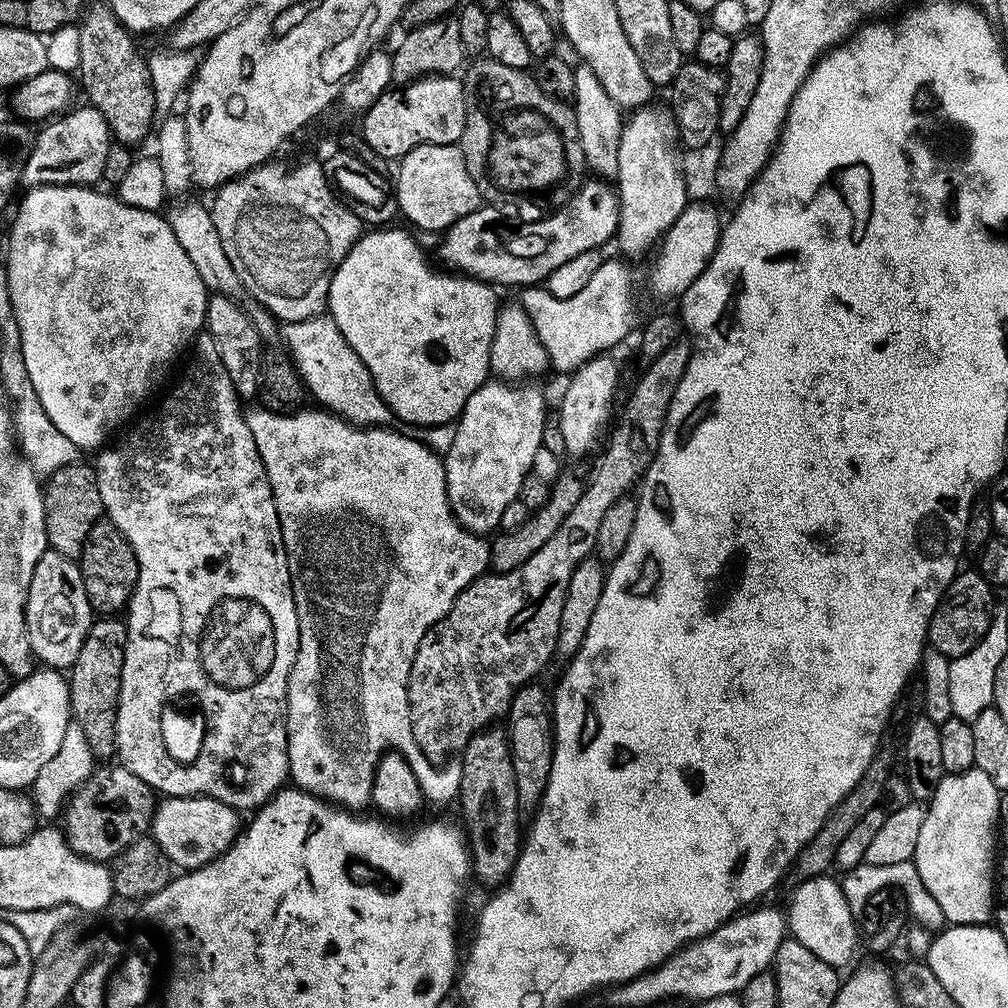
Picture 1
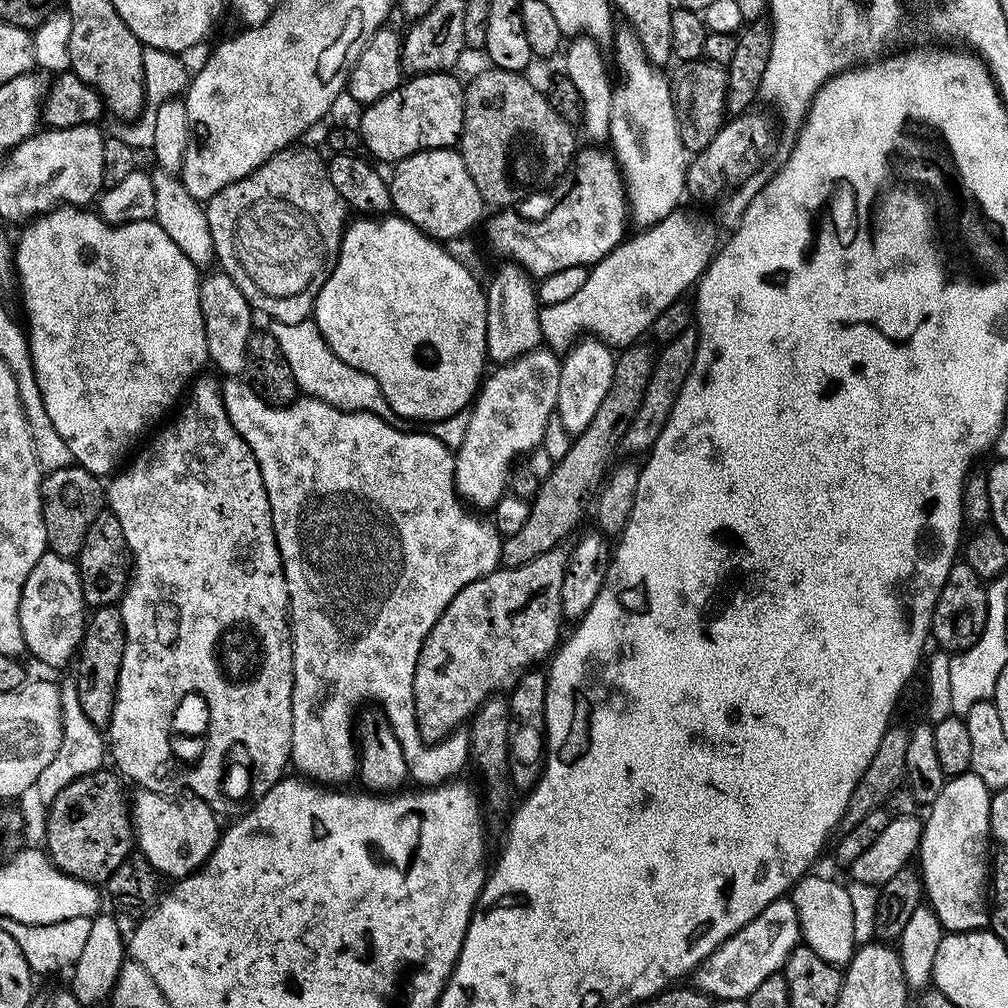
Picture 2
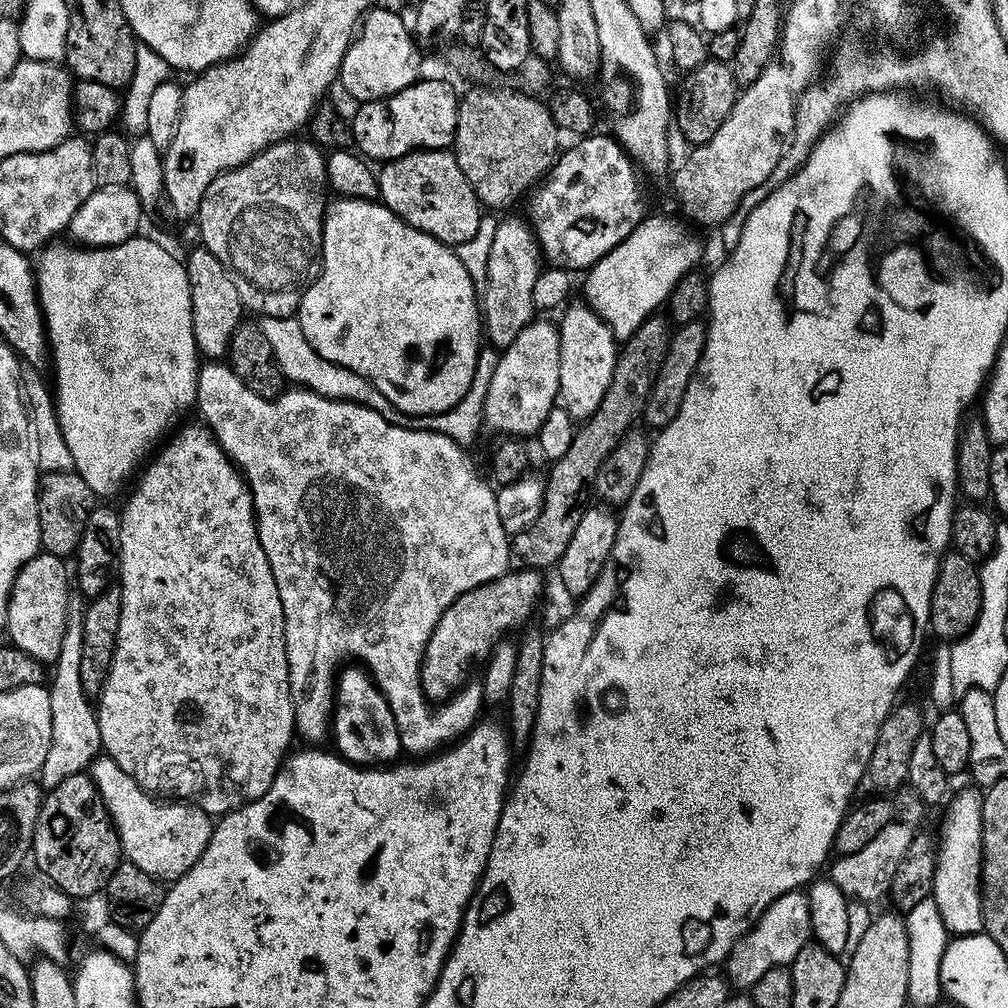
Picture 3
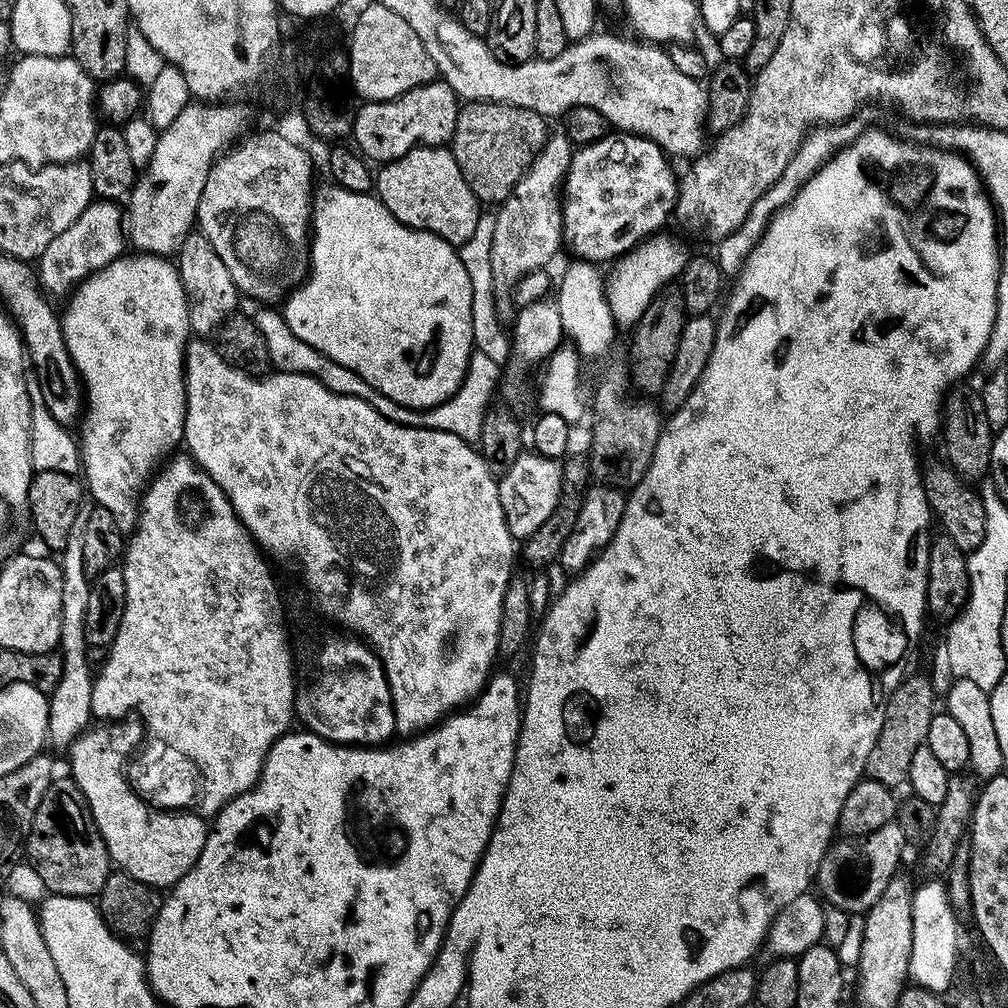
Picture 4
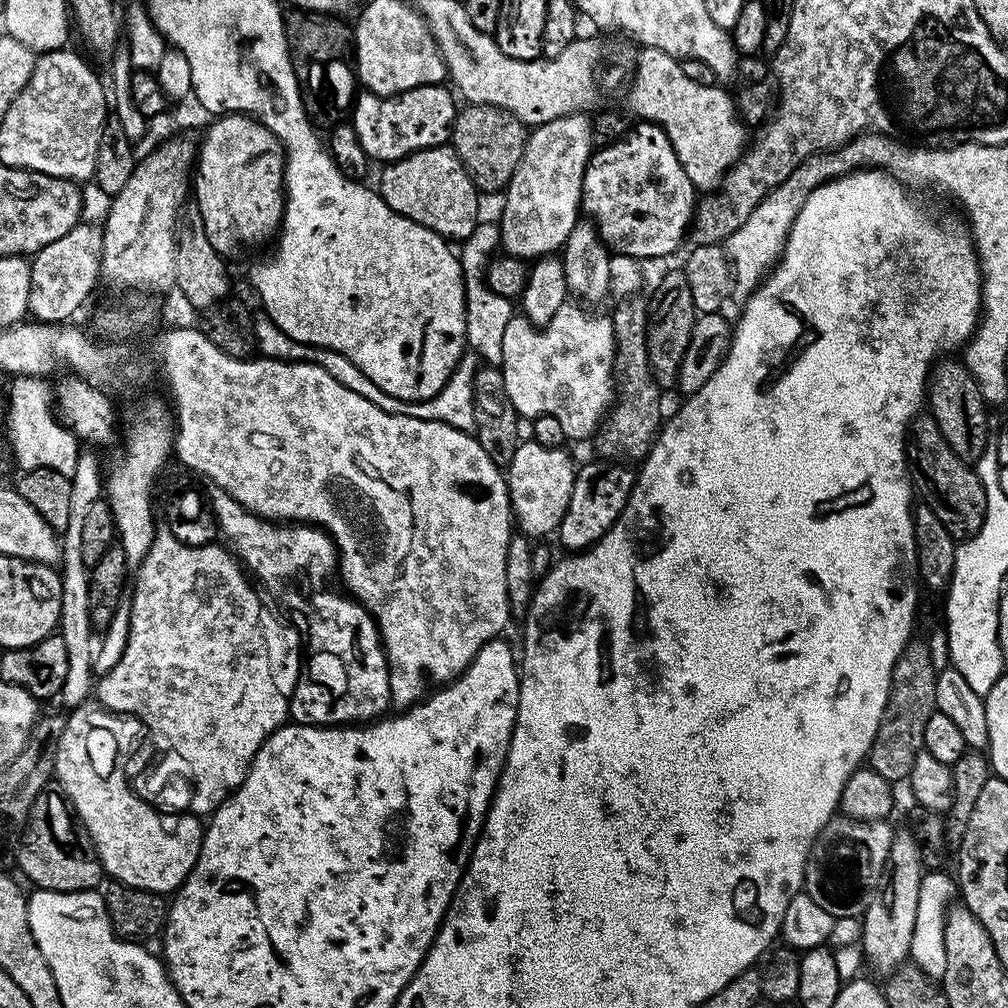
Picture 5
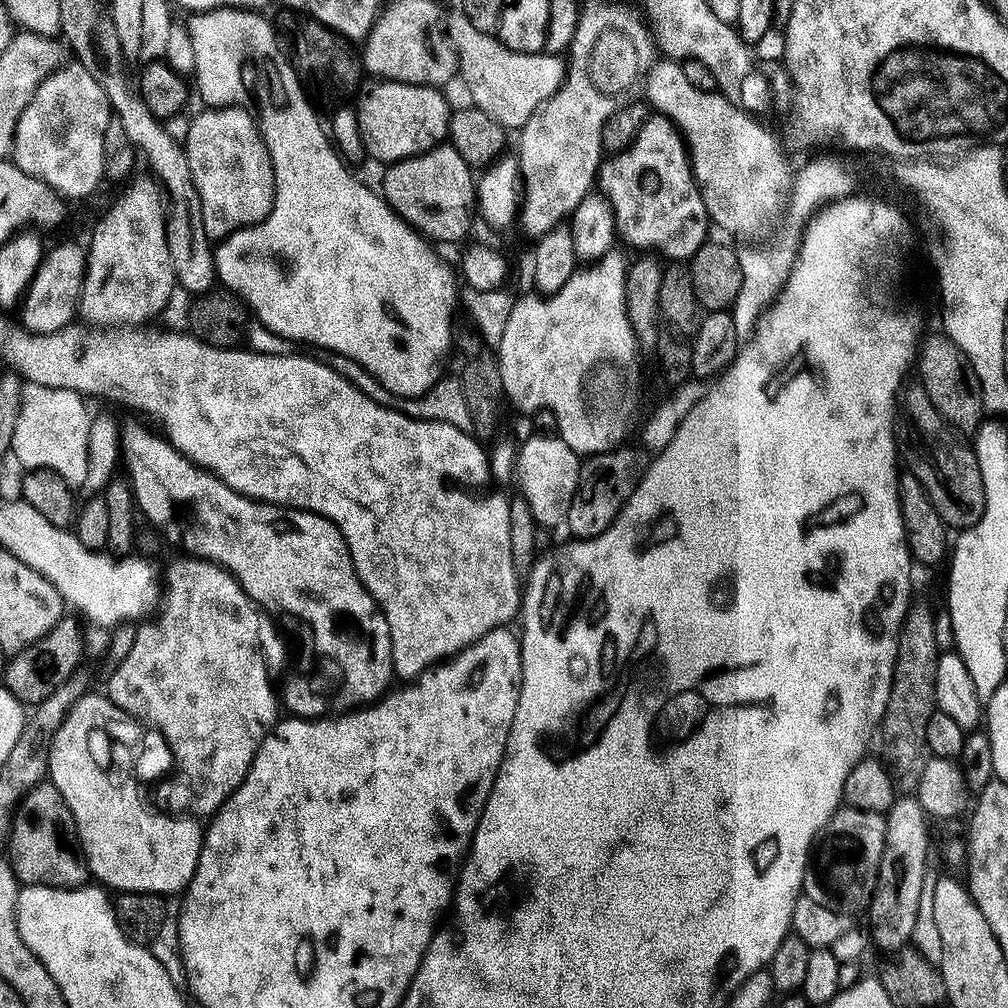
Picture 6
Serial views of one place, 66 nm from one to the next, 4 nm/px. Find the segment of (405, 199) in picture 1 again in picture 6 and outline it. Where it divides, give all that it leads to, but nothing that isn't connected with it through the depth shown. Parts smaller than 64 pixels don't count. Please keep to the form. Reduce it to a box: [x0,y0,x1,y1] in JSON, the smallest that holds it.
[382,143,476,244]

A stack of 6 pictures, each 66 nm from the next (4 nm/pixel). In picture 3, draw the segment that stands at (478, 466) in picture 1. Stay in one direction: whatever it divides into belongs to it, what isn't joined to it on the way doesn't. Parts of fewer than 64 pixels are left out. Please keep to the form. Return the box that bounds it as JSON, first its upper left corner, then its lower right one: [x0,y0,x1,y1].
[484,319,560,438]

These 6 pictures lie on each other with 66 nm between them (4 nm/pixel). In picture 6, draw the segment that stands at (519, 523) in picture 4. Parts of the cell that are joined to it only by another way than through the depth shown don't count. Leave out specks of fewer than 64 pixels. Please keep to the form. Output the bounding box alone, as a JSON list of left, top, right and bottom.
[514,434,581,529]

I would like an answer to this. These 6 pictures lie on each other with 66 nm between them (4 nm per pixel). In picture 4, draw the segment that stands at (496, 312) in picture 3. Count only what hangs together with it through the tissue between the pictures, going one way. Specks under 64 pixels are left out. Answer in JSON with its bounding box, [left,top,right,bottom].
[490,134,574,322]

